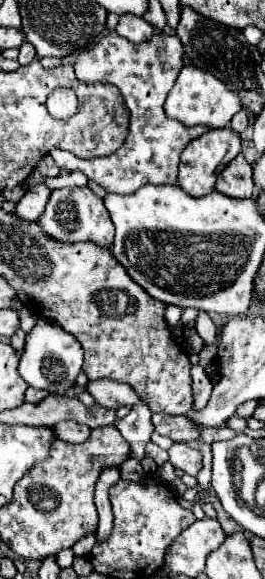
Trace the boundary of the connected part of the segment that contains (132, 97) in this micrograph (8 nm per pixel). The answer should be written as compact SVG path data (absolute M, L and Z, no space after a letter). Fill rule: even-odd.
M111 32L95 48L81 52L75 62L75 74L83 82L115 84L129 108L129 134L123 146L111 156L81 160L71 152L53 150L51 156L63 170L81 170L89 180L103 186L107 192L131 194L145 184L177 184L177 166L183 148L197 136L205 134L207 126L187 128L173 118L167 118L163 104L171 86L183 68L183 44L177 36L155 34L149 42L133 44L127 38Z

